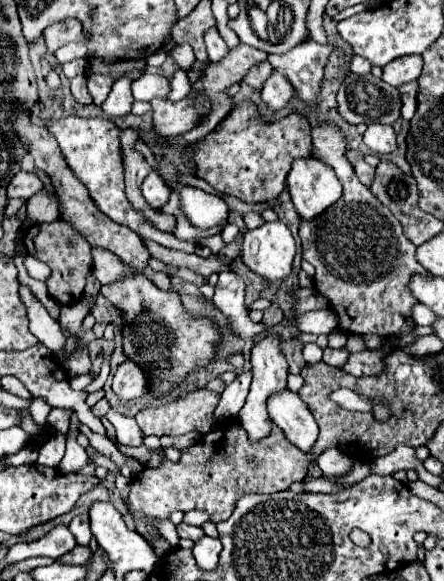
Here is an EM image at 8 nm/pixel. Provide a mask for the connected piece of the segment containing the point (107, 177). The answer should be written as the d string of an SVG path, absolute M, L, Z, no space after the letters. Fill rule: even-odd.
M68 115L68 117L62 117L62 119L46 119L46 129L54 135L54 139L56 139L68 167L82 181L82 185L90 193L90 199L94 201L94 205L106 217L110 217L112 221L116 221L120 225L130 227L142 239L152 239L152 241L156 241L156 243L160 243L164 247L194 253L196 245L178 241L172 233L154 227L144 217L144 213L138 213L136 209L132 209L132 205L130 205L130 201L126 199L126 193L124 193L124 175L122 175L124 169L122 169L122 161L120 161L120 143L118 143L120 129L112 121L102 119L102 117Z

